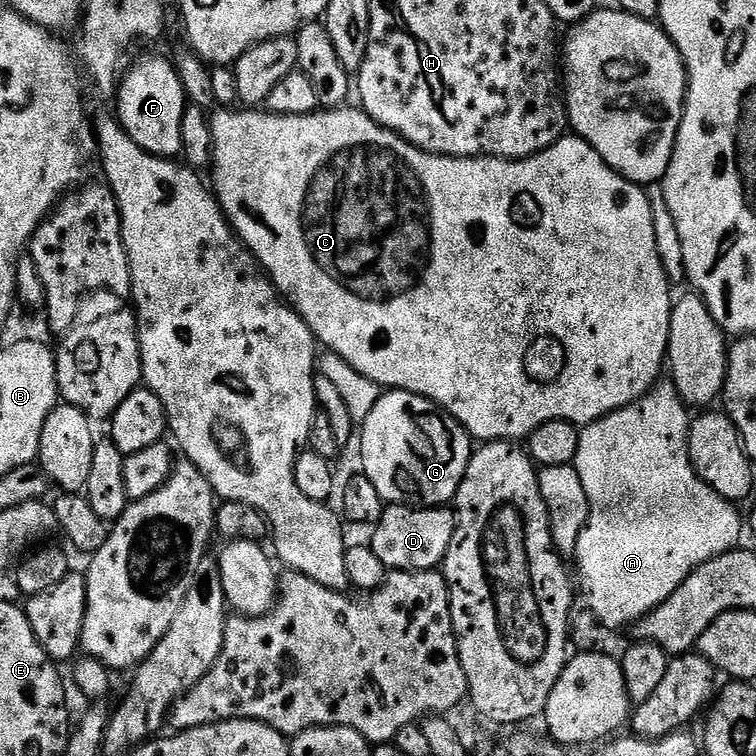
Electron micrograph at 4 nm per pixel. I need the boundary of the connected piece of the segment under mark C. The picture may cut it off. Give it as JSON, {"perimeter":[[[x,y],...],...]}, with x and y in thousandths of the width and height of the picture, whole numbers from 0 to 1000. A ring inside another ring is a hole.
{"perimeter":[[[466,142],[419,146],[407,153],[369,153],[353,146],[317,146],[323,148],[286,146],[278,153],[280,160],[279,253],[312,311],[332,331],[333,340],[349,356],[349,364],[360,372],[360,377],[384,406],[402,422],[413,443],[433,464],[458,474],[458,479],[463,479],[463,484],[468,484],[474,495],[489,500],[503,509],[504,515],[553,521],[574,532],[582,538],[582,544],[601,552],[630,585],[693,585],[706,569],[712,569],[712,563],[734,556],[747,556],[763,563],[784,561],[787,556],[795,556],[802,548],[823,537],[833,537],[833,532],[849,526],[868,509],[868,504],[874,501],[881,487],[892,390],[889,392],[889,381],[884,377],[884,360],[878,356],[878,344],[873,340],[873,323],[868,319],[868,286],[862,282],[862,270],[857,266],[856,257],[852,255],[856,253],[848,245],[835,243],[828,234],[819,233],[799,213],[796,204],[786,198],[780,188],[775,188],[761,177],[747,177],[722,198],[709,201],[705,206],[694,206],[692,212],[664,212],[660,206],[581,206],[548,193],[541,185],[533,185],[526,176],[495,161],[495,156],[489,156],[480,142]]]}

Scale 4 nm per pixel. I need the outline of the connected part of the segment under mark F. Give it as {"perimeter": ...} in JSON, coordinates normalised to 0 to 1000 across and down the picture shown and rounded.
{"perimeter":[[[212,74],[188,75],[181,90],[175,87],[165,94],[156,111],[157,122],[159,128],[155,130],[153,138],[159,142],[156,157],[164,169],[164,175],[172,177],[172,183],[177,183],[177,188],[183,188],[183,193],[188,193],[188,198],[193,198],[198,204],[218,209],[237,208],[241,201],[242,151],[251,134],[243,126],[243,115],[237,98],[233,95],[231,83],[226,78],[216,79]]]}

